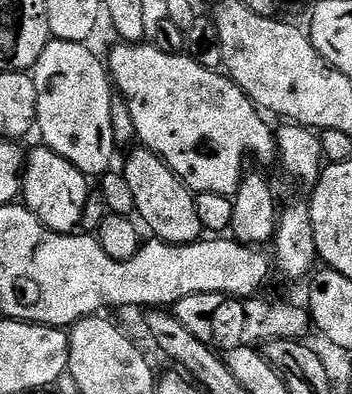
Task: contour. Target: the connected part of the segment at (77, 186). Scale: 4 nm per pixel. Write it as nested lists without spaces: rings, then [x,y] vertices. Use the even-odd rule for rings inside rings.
[[[38,146],[38,148],[33,148],[30,152],[24,153],[20,199],[25,207],[31,210],[31,214],[35,214],[35,218],[39,218],[39,222],[43,222],[43,226],[47,226],[51,230],[76,233],[81,228],[83,206],[87,206],[87,198],[91,191],[89,184],[91,184],[90,177],[78,170],[71,162],[67,162],[67,158],[55,154],[55,150]]]

